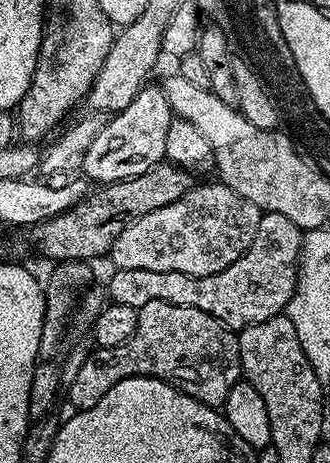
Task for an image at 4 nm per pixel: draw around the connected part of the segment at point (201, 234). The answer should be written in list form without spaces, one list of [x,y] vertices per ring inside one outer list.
[[[219,180],[208,182],[205,186],[193,185],[186,196],[174,200],[174,204],[166,204],[166,208],[157,208],[155,212],[146,212],[130,228],[114,240],[110,251],[112,266],[117,270],[126,268],[146,268],[146,272],[182,272],[190,276],[210,276],[214,272],[222,272],[234,260],[238,260],[250,248],[254,240],[254,232],[258,232],[258,220],[261,211],[250,200],[238,196],[230,187]]]

